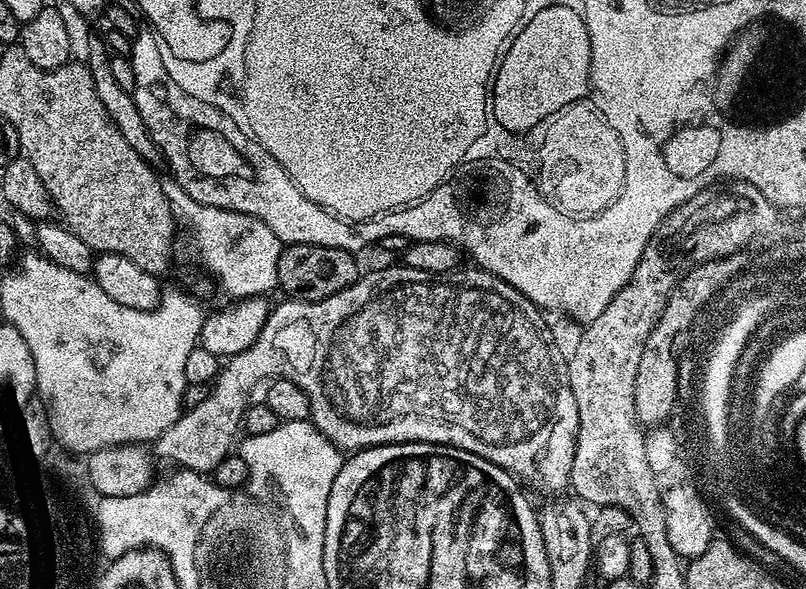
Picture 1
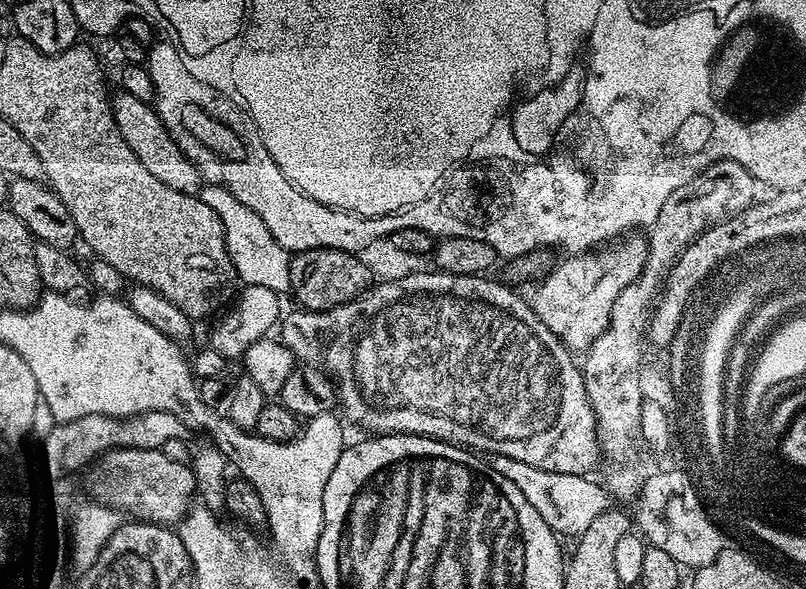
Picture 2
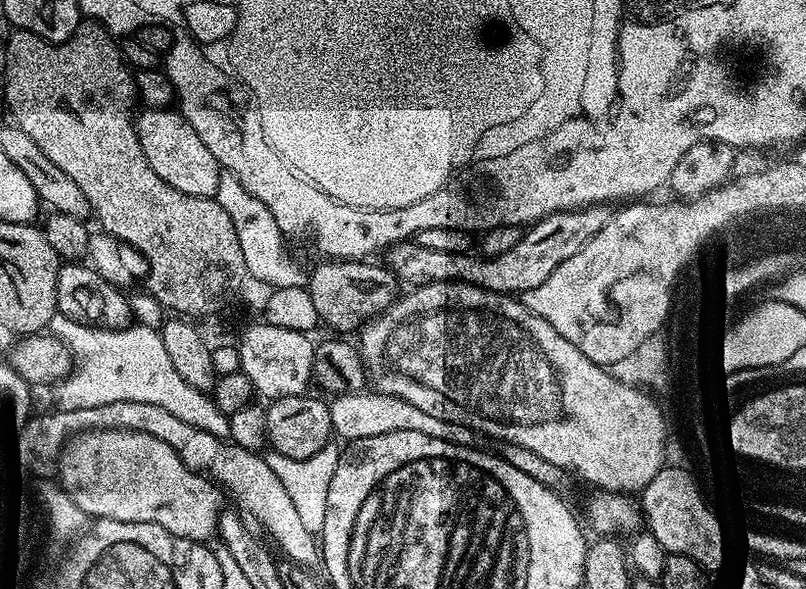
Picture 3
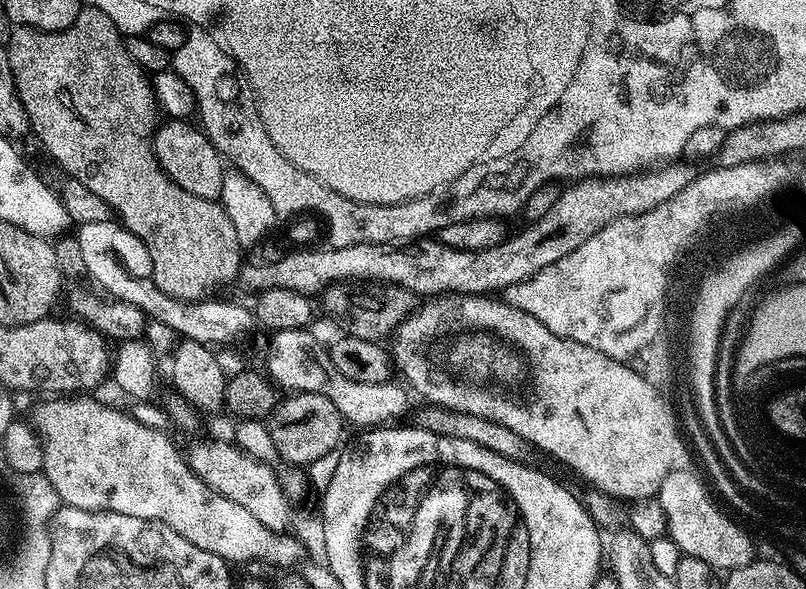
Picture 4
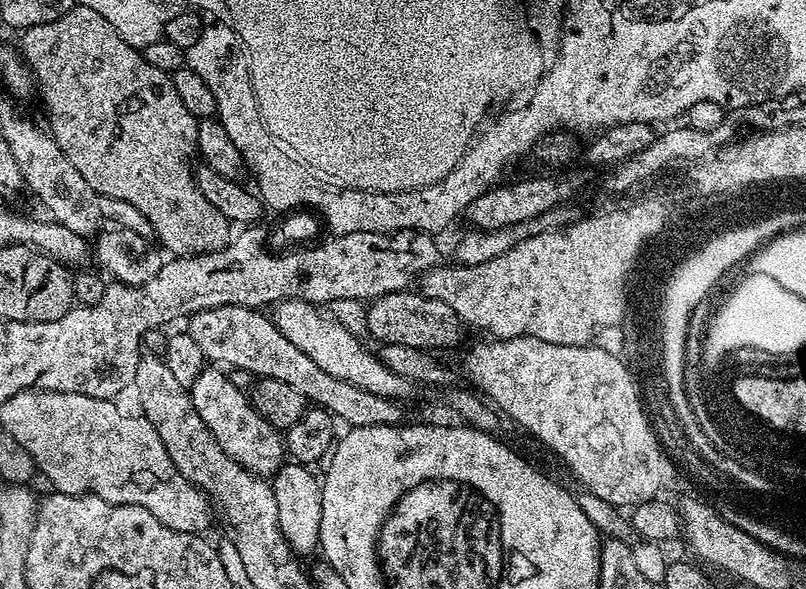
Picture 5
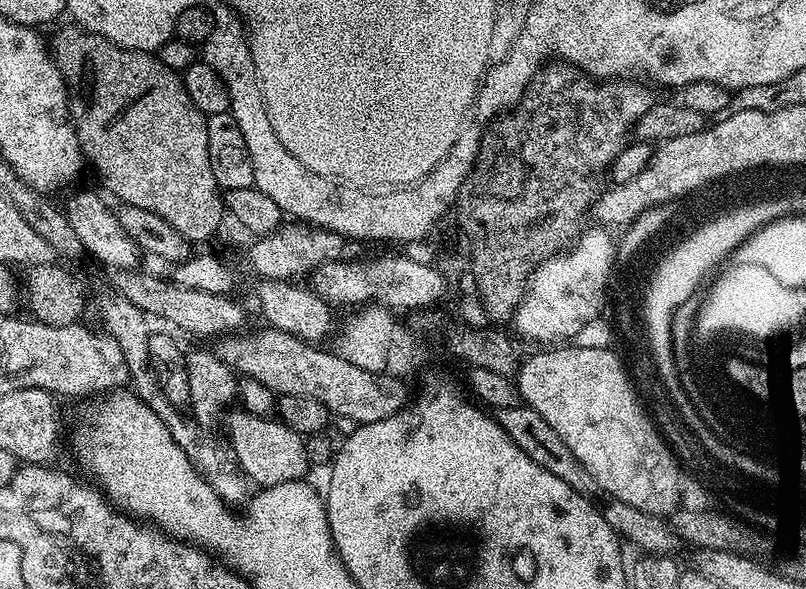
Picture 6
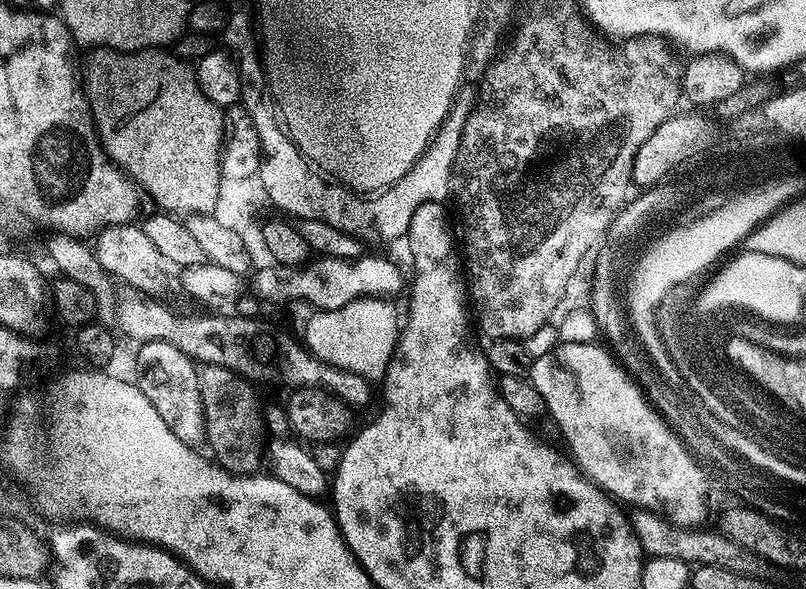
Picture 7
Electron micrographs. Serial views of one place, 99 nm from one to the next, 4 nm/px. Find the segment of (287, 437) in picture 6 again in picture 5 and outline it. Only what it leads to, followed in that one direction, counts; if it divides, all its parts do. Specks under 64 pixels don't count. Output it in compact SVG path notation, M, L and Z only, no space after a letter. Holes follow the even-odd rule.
M216 366L203 367L190 385L190 395L194 410L198 410L198 418L206 422L218 446L222 446L222 450L226 450L226 454L234 458L234 462L256 476L275 477L286 460L281 429L266 422L253 410L245 389L234 386L227 371Z

